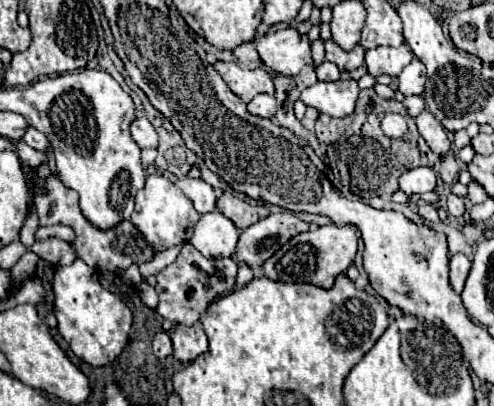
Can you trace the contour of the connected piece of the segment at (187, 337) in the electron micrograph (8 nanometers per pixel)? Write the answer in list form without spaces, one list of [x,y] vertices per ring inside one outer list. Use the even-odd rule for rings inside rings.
[[[175,323],[173,329],[169,329],[167,333],[173,341],[173,355],[181,363],[191,363],[201,353],[207,351],[207,335],[205,335],[201,323],[195,323],[189,327]]]

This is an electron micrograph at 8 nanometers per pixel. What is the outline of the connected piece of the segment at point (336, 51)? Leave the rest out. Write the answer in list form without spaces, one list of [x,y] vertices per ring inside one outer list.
[[[325,41],[325,59],[335,63],[341,71],[353,71],[363,65],[365,49],[361,45],[355,45],[351,51],[341,49],[335,41]]]

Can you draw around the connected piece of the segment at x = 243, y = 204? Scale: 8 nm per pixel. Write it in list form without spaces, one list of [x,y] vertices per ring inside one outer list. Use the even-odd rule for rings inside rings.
[[[223,193],[219,195],[217,199],[217,209],[229,217],[237,229],[245,229],[253,223],[257,223],[261,217],[259,217],[259,207],[257,205],[251,205],[247,201],[241,201],[239,197],[231,195],[231,193]]]

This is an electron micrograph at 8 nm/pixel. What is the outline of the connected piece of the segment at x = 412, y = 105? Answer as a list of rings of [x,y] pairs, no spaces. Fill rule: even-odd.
[[[421,95],[405,97],[403,105],[407,107],[407,111],[409,111],[409,115],[411,115],[411,117],[417,117],[417,113],[421,113],[421,111],[425,109],[425,101],[423,101],[423,97],[421,97]]]

